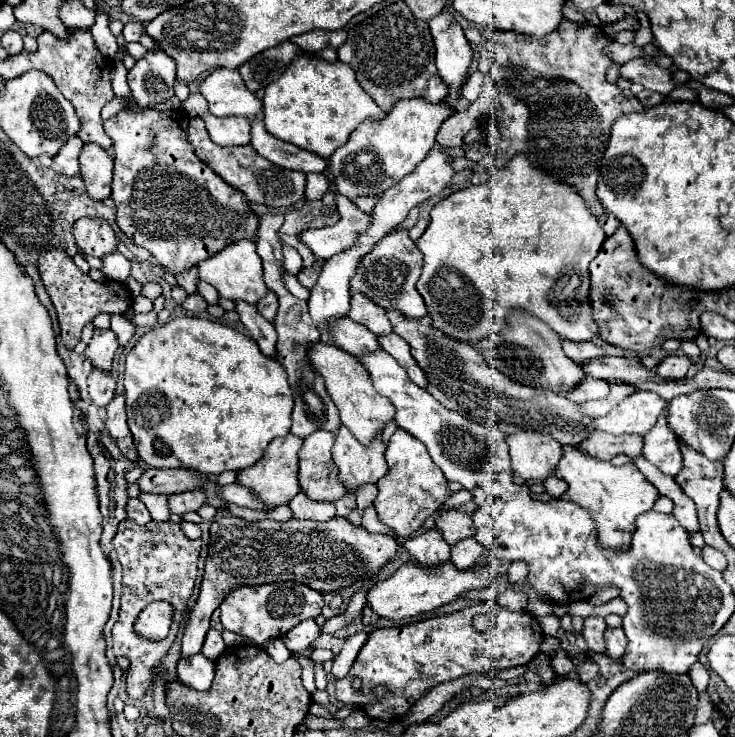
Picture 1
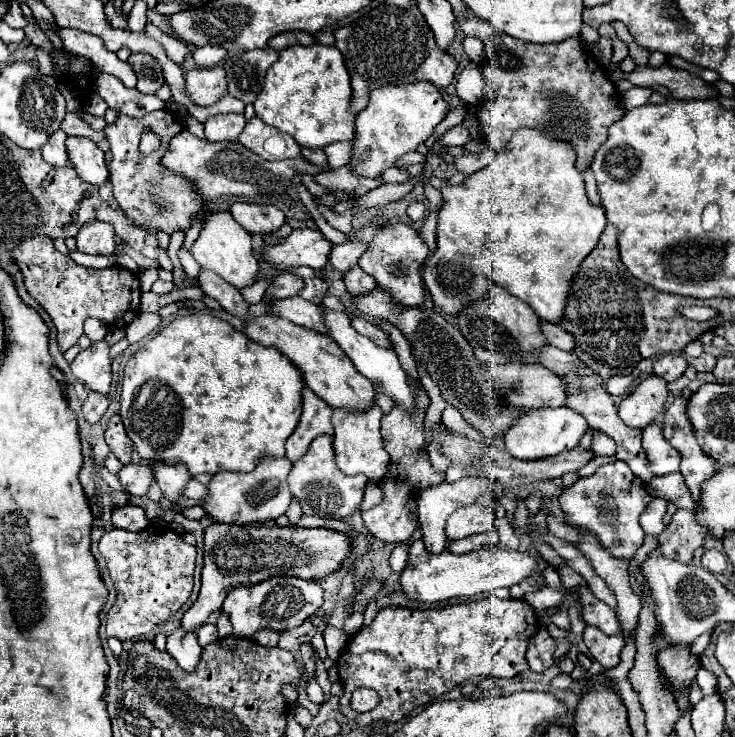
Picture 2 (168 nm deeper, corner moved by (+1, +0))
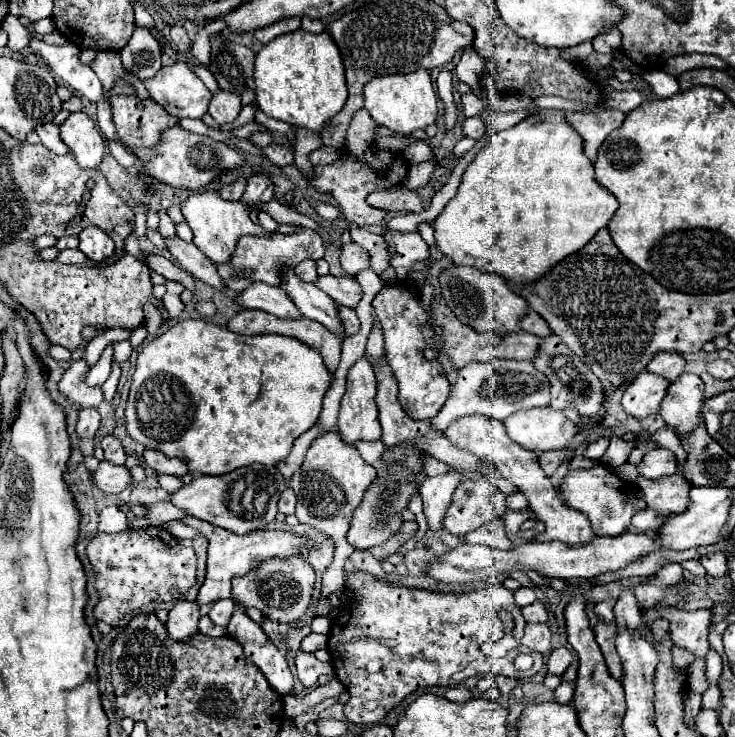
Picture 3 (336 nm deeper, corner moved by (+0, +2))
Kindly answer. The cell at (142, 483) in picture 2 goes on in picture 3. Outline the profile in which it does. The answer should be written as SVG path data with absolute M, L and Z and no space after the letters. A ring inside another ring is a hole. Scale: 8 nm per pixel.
M100 462L100 466L92 472L92 482L96 484L98 490L106 494L120 494L128 484L132 476L126 466L112 466L110 462Z

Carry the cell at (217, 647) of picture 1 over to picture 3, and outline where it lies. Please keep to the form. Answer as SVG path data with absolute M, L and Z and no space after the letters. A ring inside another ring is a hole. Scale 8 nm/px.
M202 616L202 618L200 618L200 622L198 622L198 632L204 634L204 636L210 636L210 638L226 636L226 628L216 626L208 616Z

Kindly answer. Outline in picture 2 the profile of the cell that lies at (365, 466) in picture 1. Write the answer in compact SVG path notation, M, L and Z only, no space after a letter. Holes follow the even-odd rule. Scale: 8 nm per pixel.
M375 406L371 412L363 412L361 416L355 416L353 412L333 412L333 450L335 450L335 462L343 474L355 476L355 474L365 474L369 482L377 484L387 472L389 464L389 454L383 448L383 436L381 436L381 408Z

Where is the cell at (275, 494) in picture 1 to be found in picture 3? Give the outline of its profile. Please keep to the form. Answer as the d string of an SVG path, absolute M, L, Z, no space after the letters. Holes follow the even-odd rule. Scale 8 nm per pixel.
M248 466L224 476L196 476L190 484L172 492L168 496L168 502L184 510L188 516L206 520L236 534L248 534L252 530L262 530L276 518L276 502L284 488L288 488L288 482L280 478L280 472L276 468Z

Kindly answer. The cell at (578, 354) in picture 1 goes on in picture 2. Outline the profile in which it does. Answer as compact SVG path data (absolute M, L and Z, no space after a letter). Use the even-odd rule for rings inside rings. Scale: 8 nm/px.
M547 322L541 324L543 324L543 334L551 346L557 346L561 350L575 350L575 338L567 330L563 330L563 326Z

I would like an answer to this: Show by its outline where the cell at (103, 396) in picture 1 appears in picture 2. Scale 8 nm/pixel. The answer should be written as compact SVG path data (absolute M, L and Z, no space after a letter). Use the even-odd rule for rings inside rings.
M89 392L87 400L83 402L83 414L87 422L99 422L109 406L111 398L109 394L99 394L99 392Z

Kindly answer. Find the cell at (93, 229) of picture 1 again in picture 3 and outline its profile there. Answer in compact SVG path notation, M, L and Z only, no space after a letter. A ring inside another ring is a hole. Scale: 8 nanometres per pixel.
M92 226L84 228L78 234L78 240L80 240L78 250L90 260L104 260L114 254L114 242L104 230L96 230Z

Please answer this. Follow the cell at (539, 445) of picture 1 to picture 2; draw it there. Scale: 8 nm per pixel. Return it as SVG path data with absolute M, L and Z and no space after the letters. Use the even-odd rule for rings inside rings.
M569 406L561 408L543 408L535 410L527 416L521 416L507 432L505 432L505 450L519 458L519 460L539 460L539 458L549 458L557 456L559 452L573 448L581 436L589 430L587 420L579 414L573 412Z

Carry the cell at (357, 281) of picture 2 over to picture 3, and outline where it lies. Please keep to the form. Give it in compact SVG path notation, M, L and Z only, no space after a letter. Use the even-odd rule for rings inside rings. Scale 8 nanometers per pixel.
M350 242L350 244L344 244L340 250L340 264L346 272L356 276L358 270L364 270L370 266L370 254L356 242Z

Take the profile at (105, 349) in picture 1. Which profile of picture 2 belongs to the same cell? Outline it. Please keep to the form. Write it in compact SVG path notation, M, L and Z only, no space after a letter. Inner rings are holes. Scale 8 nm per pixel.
M105 340L91 344L73 362L71 372L77 380L87 384L91 390L107 394L111 384L111 358L109 344Z

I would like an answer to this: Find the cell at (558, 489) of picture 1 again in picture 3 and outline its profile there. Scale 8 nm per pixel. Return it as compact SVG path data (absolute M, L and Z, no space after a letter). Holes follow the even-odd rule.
M602 438L602 440L598 440L598 442L590 442L590 444L586 446L584 456L586 456L586 458L600 458L600 456L606 452L606 446L608 446L608 440L606 440L606 438Z

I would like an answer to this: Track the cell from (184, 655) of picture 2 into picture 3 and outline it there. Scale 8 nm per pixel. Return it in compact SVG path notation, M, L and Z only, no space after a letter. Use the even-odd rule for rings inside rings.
M178 600L168 614L168 622L166 622L168 634L174 640L186 642L188 638L192 638L192 634L196 634L198 618L200 618L200 606L196 602Z

